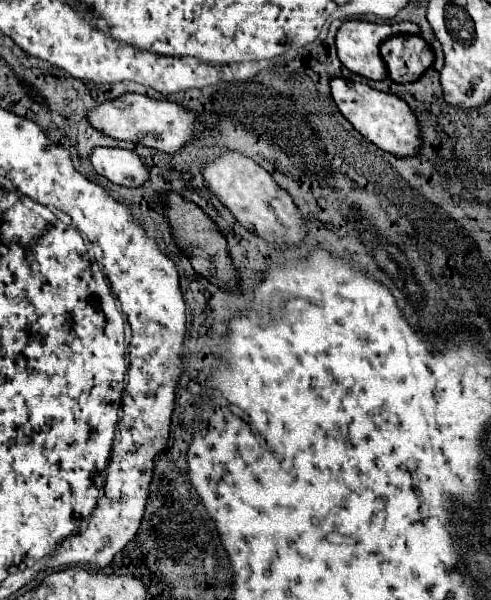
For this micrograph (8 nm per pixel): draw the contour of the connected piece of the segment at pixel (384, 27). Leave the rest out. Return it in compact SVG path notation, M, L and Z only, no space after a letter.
M351 19L351 21L343 21L343 25L339 27L337 31L337 39L335 39L335 45L337 45L337 53L339 53L339 59L341 63L357 73L357 75L363 75L367 79L373 79L373 81L379 81L379 79L385 79L387 77L387 69L383 65L383 59L379 55L379 45L391 37L391 35L399 35L399 33L409 33L409 35L419 35L419 27L415 23L371 23L371 21L359 21L359 19Z

